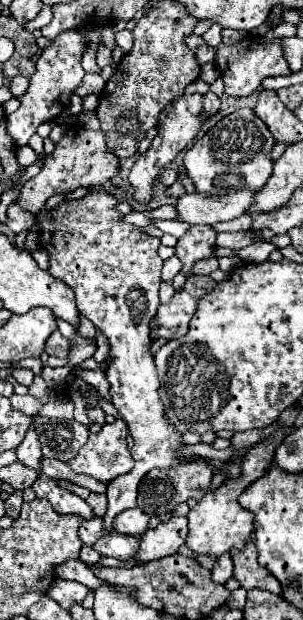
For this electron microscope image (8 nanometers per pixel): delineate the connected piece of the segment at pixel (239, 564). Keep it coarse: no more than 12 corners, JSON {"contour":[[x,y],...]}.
{"contour":[[254,542],[232,552],[234,578],[244,590],[282,596],[280,582],[256,560]]}

